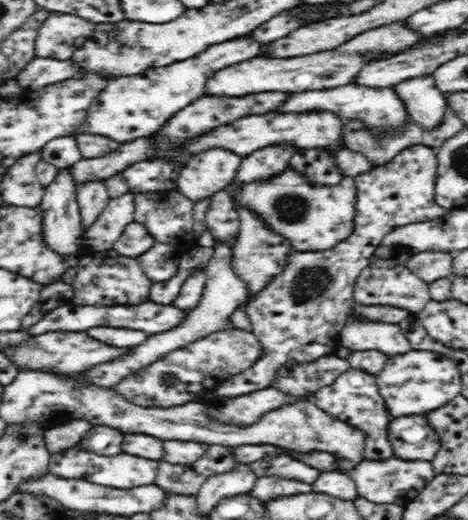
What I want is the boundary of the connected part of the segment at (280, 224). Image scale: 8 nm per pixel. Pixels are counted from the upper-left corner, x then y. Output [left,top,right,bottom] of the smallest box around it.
[234,168,357,251]

